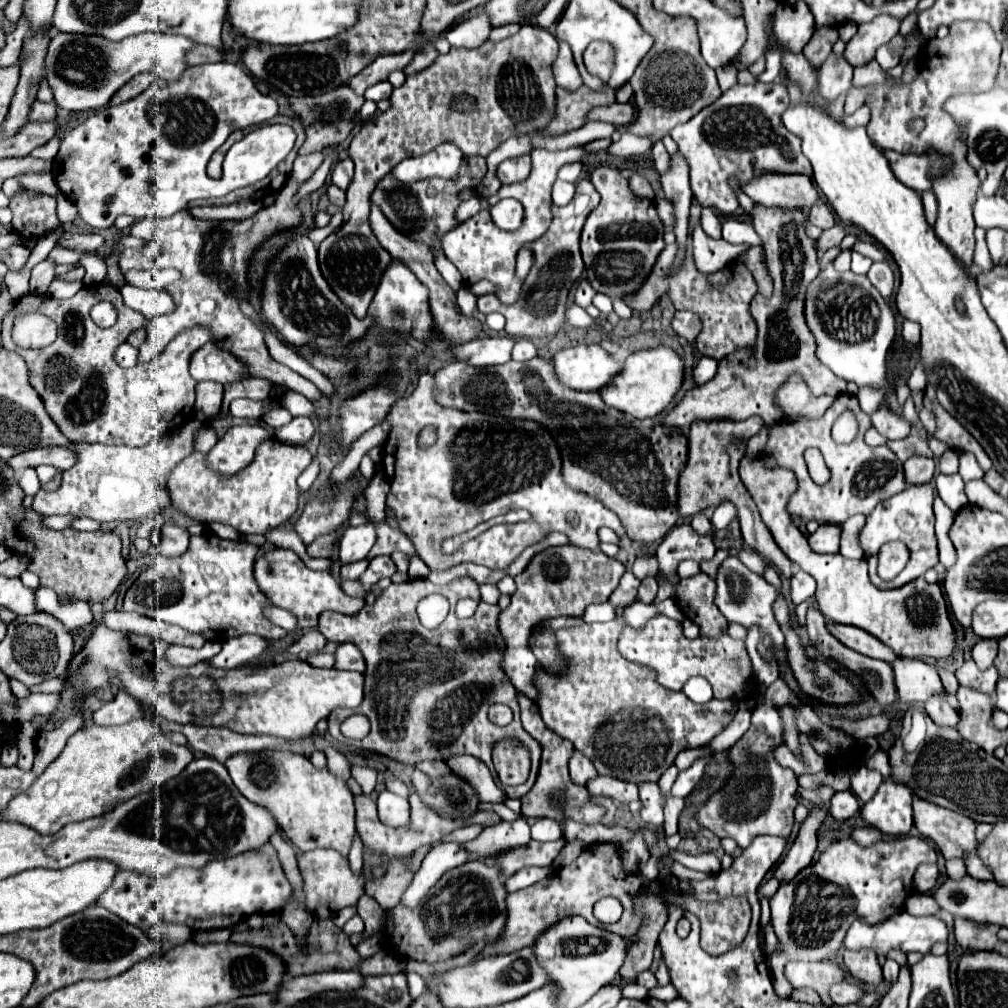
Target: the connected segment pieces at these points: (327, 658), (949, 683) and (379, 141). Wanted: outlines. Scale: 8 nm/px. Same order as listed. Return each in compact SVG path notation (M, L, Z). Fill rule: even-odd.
M318 652L318 654L310 654L308 662L314 668L334 668L334 656L326 654L326 652Z
M938 666L938 674L940 674L940 678L942 678L942 684L944 684L944 688L946 688L946 692L948 694L952 694L952 696L956 696L956 690L958 690L958 680L956 680L956 676L954 676L954 672L950 672L950 670L946 670L944 666Z
M528 26L518 30L514 36L490 42L486 40L482 46L468 50L468 48L450 48L448 54L438 56L432 66L418 74L410 74L406 82L400 88L394 88L390 96L390 108L386 112L378 112L376 116L370 116L368 122L360 128L360 132L354 136L350 148L349 157L356 164L356 174L346 190L346 204L344 204L344 222L342 226L332 232L320 246L318 246L318 262L324 278L332 286L332 290L344 300L358 318L364 318L372 298L374 290L378 288L378 282L382 274L386 272L386 266L390 266L392 256L382 250L382 246L376 242L374 232L370 230L370 196L376 188L376 184L402 160L420 156L436 148L438 144L452 142L456 144L466 156L488 156L500 142L514 136L526 136L550 122L550 114L554 110L554 90L556 82L552 76L552 62L558 54L558 40L548 30L538 26Z

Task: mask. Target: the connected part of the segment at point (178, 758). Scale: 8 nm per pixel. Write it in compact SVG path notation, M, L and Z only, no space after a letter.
M138 718L118 726L88 726L70 736L62 754L34 780L34 784L10 800L2 820L26 824L40 834L54 834L70 822L104 814L112 804L120 806L130 798L150 792L154 786L178 776L194 754L188 746L170 742L160 728Z

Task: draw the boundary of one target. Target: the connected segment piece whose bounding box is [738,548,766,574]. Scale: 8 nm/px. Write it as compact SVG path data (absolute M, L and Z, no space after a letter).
M744 548L744 550L740 550L738 558L740 558L750 570L754 570L756 574L762 574L762 572L764 572L766 562L762 560L762 556L760 556L758 552L754 552L754 550L750 550L750 548Z

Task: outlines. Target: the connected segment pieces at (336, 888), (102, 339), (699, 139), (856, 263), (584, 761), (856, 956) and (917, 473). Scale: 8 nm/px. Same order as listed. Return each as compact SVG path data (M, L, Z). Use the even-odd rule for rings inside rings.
M310 850L298 854L298 866L304 878L306 906L314 916L328 918L346 906L354 906L364 894L364 878L354 876L348 862L336 850Z
M82 286L78 294L68 300L58 300L52 296L26 294L20 298L20 314L38 312L48 314L50 320L58 324L58 338L54 344L40 350L24 350L12 340L12 322L18 318L18 302L12 312L4 318L2 346L6 350L18 352L30 374L32 388L40 394L46 404L46 412L60 428L60 432L70 442L98 442L98 444L126 444L126 446L146 446L154 438L164 434L164 428L182 426L192 412L196 402L196 382L194 378L174 378L174 374L188 372L192 354L210 342L210 330L206 326L192 326L182 330L168 348L152 362L134 368L122 368L114 362L114 350L138 328L146 328L147 320L136 310L130 310L122 302L122 294L108 286ZM102 300L108 300L118 310L118 320L114 328L98 328L90 318L90 308ZM54 372L66 372L58 382L54 382ZM174 382L174 390L170 390Z
M772 82L772 84L736 84L730 90L726 90L714 104L700 110L690 122L676 126L670 136L678 144L680 152L684 154L688 166L690 166L690 184L696 200L702 206L712 206L722 214L732 214L738 208L738 200L734 190L728 186L728 176L736 174L740 178L740 186L746 184L756 172L760 170L772 170L772 172L796 172L796 174L808 174L812 176L812 166L808 158L800 150L800 138L788 132L780 120L782 112L788 108L790 98L786 86Z
M852 252L852 272L866 274L870 270L870 266L872 266L870 258L866 258L866 256L858 254L858 252Z
M574 750L572 758L570 758L570 778L576 784L586 784L586 780L594 778L598 772L594 770L594 764L590 762L590 758L586 758L580 750Z
M844 950L844 962L850 974L866 984L878 984L882 980L882 968L874 950Z
M912 456L904 462L904 474L906 474L908 486L926 484L934 476L934 460L926 456Z

